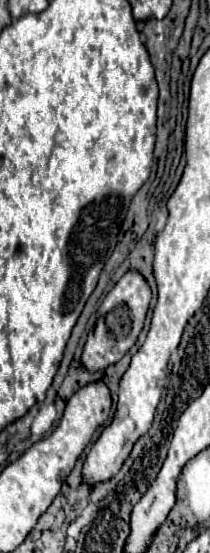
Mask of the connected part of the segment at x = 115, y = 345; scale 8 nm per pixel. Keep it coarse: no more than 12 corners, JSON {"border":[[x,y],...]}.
{"border":[[126,271],[98,307],[82,363],[120,361],[144,327],[152,291]]}

